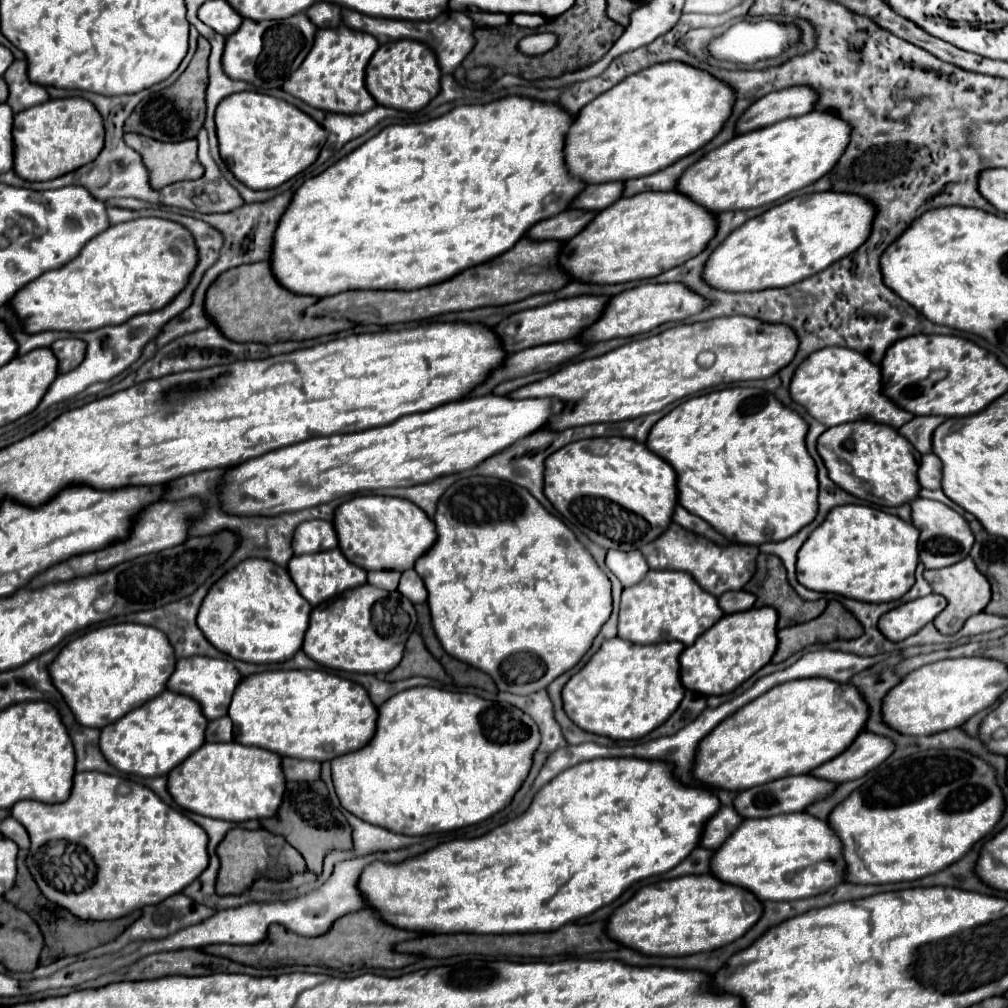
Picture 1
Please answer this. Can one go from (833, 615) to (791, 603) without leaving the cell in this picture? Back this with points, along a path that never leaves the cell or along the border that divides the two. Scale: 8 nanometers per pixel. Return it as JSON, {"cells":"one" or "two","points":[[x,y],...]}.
{"cells":"two","points":[[778,630],[799,623],[809,622],[810,620],[817,618],[826,609],[828,598]]}

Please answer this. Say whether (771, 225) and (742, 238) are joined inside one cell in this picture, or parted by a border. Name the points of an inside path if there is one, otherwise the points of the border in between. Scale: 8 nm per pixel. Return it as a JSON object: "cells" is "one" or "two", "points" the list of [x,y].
{"cells":"one","points":[[755,233]]}

